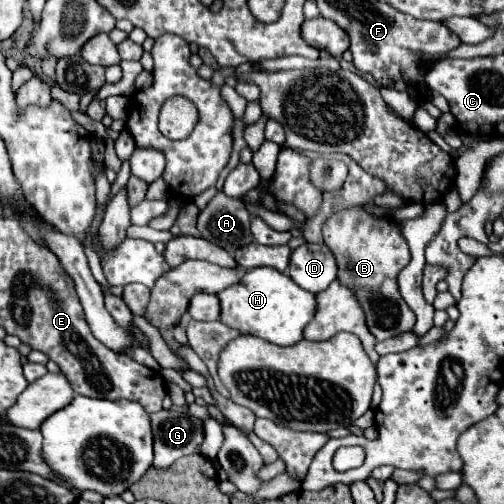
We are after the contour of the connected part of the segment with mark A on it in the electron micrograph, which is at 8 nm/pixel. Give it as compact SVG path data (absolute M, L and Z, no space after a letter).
M217 192L207 208L201 210L197 228L205 240L211 240L227 252L235 252L253 242L249 222L251 214L241 198L229 198Z

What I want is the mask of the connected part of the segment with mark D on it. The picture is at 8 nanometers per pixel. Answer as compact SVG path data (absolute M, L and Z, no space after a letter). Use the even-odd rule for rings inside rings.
M303 244L293 250L289 276L303 290L323 292L337 278L337 262L325 244Z

